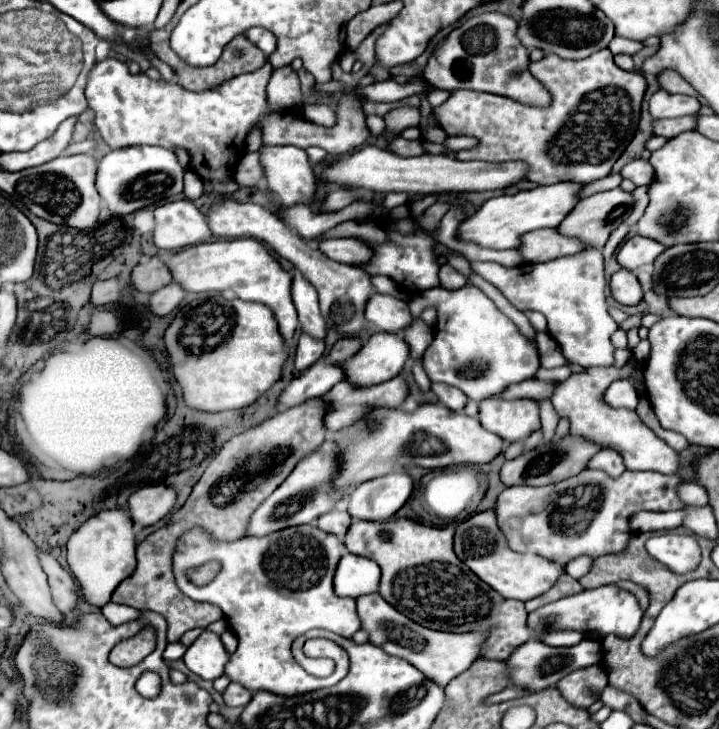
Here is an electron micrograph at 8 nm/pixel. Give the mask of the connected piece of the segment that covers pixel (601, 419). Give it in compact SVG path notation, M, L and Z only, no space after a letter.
M632 363L622 367L596 367L586 369L584 373L574 373L570 379L562 381L552 397L552 405L560 417L570 419L570 433L588 437L602 447L610 447L624 457L626 469L630 471L658 471L672 475L680 465L680 455L670 445L666 445L660 437L654 435L650 427L646 427L634 411L628 409L608 409L602 403L604 389L616 379L630 379L632 377Z

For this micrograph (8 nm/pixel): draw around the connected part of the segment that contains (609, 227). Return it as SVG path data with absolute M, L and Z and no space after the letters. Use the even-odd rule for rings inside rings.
M612 189L612 191L602 191L590 197L584 197L580 205L558 225L560 233L568 233L568 237L580 237L582 241L588 241L588 247L604 247L608 235L630 215L630 209L634 207L634 197L632 193L624 189Z

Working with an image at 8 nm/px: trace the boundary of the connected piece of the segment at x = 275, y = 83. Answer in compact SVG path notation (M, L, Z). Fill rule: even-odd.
M290 67L274 71L268 83L268 111L294 109L298 105L302 105L298 75Z

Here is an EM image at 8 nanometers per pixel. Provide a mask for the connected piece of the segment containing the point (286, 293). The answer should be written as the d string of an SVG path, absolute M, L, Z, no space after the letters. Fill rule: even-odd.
M230 239L212 241L186 247L182 253L174 253L168 259L174 281L180 281L190 293L204 291L234 291L244 301L258 301L268 305L278 319L280 333L284 339L292 339L298 327L298 315L290 297L292 275L280 267L280 263L268 253L268 249L256 239Z

